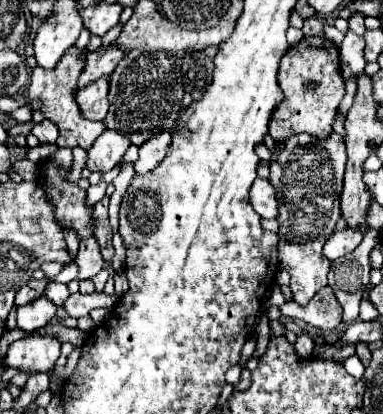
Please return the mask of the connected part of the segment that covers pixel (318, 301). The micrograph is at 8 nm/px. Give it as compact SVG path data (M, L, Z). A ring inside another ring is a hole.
M329 286L321 288L307 306L299 306L295 300L285 302L281 306L281 314L319 328L321 332L331 332L343 322L341 304L337 304L337 298L333 296L333 290Z

